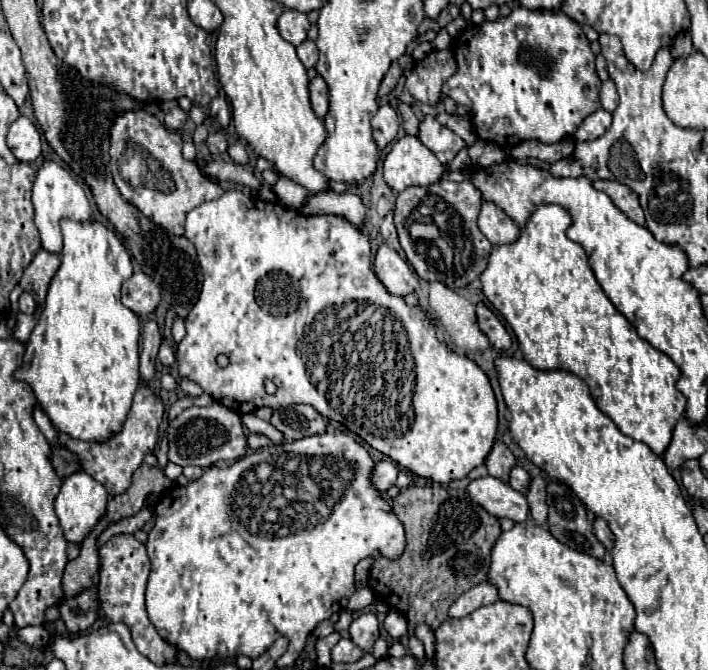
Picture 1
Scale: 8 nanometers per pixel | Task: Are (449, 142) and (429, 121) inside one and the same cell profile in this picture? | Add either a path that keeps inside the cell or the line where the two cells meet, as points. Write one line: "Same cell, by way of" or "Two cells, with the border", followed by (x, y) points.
Same cell, by way of (438, 141)

